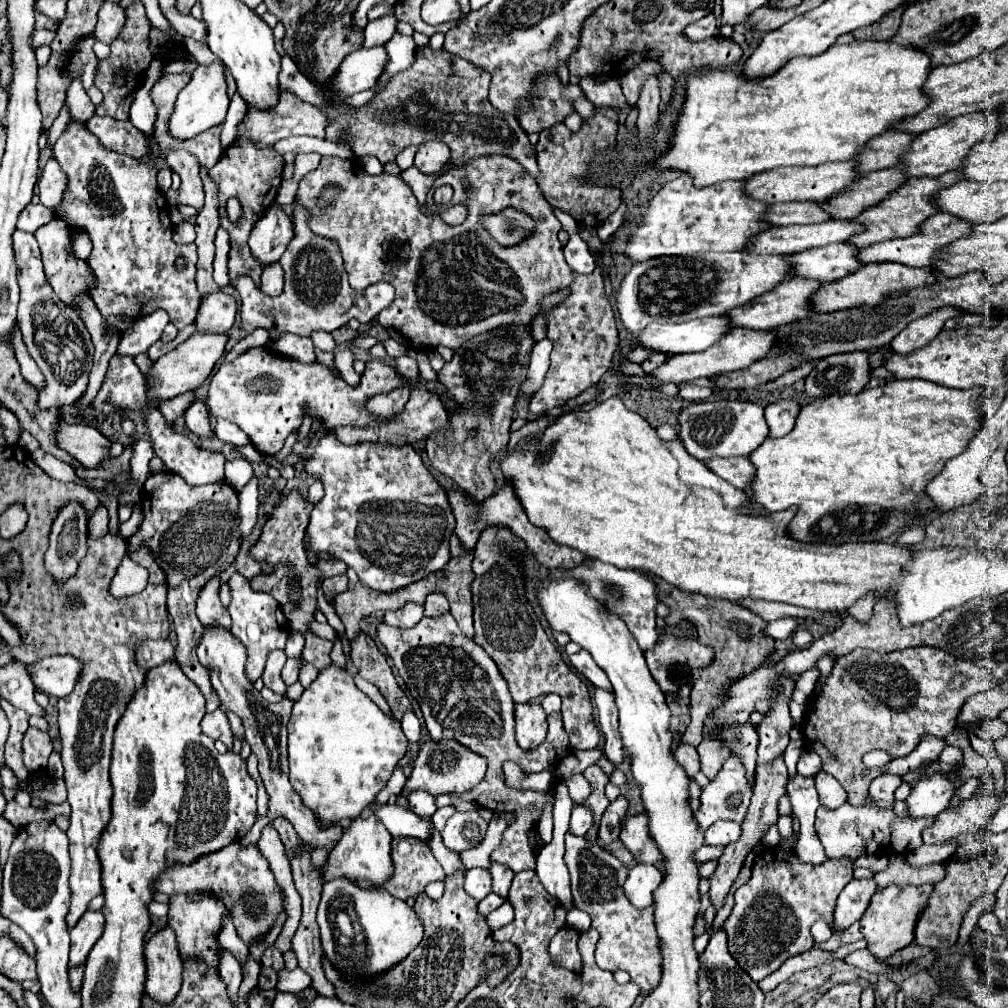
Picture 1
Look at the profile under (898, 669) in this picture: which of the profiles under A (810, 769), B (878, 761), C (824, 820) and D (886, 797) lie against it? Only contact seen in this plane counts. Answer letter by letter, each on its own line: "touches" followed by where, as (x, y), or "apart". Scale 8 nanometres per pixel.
A: touches (817, 755)
B: touches (868, 752)
C: touches (853, 804)
D: touches (870, 781)

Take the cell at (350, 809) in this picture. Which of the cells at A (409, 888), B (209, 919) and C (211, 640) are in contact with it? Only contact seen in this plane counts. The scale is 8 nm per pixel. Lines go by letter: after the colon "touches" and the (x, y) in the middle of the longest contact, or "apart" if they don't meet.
A: touches (411, 837)
B: apart
C: touches (288, 770)

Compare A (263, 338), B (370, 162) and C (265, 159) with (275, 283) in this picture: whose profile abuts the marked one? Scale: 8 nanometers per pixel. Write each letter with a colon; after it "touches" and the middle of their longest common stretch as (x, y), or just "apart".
A: apart
B: apart
C: touches (261, 274)

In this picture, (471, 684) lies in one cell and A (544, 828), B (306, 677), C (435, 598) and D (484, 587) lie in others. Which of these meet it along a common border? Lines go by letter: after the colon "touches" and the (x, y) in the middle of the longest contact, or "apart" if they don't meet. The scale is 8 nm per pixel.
A: touches (540, 814)
B: apart
C: touches (437, 615)
D: touches (497, 667)

